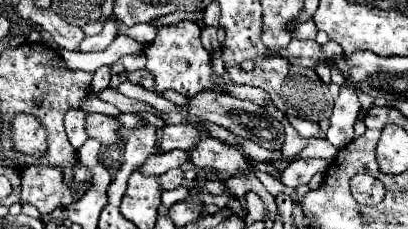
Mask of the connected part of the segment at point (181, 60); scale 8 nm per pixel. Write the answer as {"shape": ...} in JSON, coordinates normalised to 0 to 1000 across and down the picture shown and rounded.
{"shape":[[[444,92],[429,109],[390,118],[380,170],[355,197],[355,249],[360,249],[355,301],[380,328],[380,397],[390,415],[400,415],[414,389],[453,424],[468,424],[498,397],[549,402],[532,362],[522,362],[517,231],[502,223],[493,188],[493,118],[473,92]]]}

